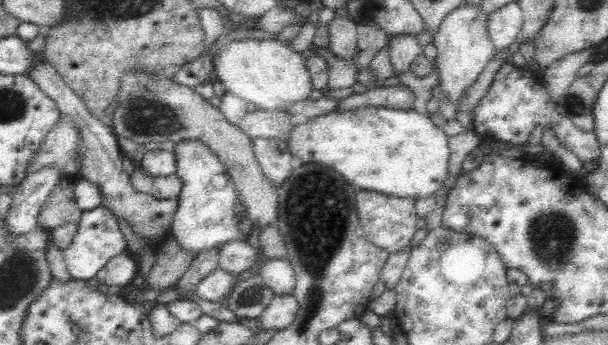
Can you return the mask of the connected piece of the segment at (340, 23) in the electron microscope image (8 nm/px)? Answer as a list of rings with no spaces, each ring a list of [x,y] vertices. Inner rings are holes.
[[[338,16],[328,25],[330,42],[327,50],[333,57],[341,61],[353,61],[358,56],[357,25],[358,22]]]

